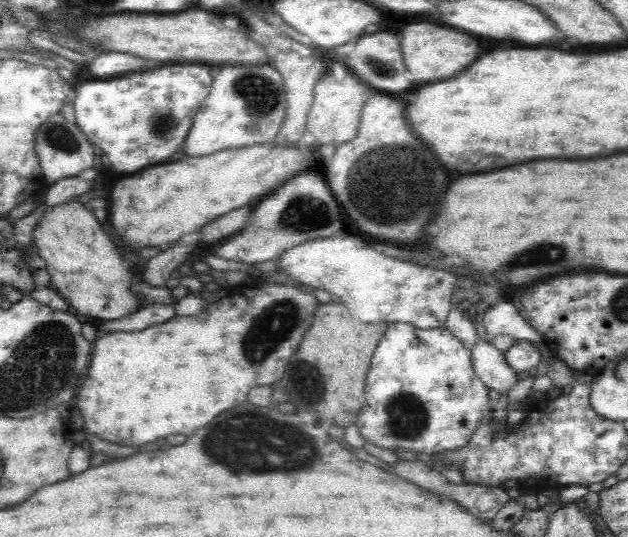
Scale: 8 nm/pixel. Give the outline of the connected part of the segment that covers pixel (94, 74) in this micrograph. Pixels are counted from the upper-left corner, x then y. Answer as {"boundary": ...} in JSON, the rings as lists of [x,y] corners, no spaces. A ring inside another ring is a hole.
{"boundary":[[[107,53],[89,61],[87,75],[89,79],[107,80],[107,77],[119,77],[123,76],[123,73],[145,69],[147,63],[151,61],[127,53]]]}

